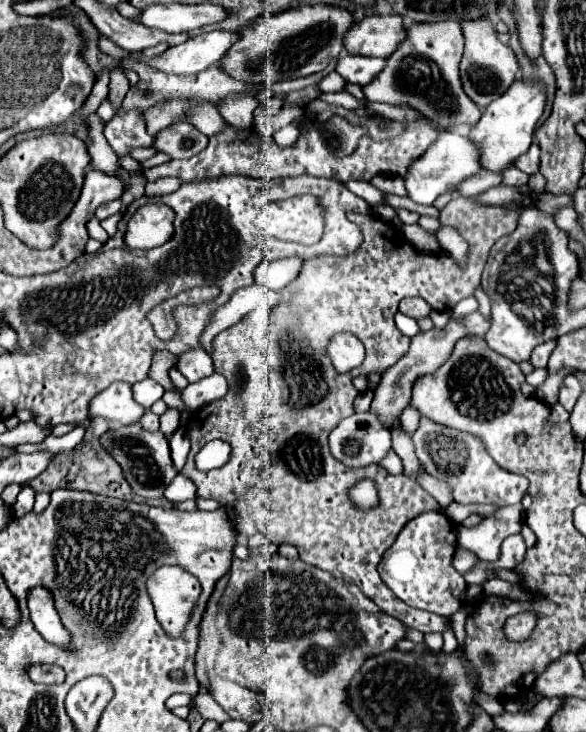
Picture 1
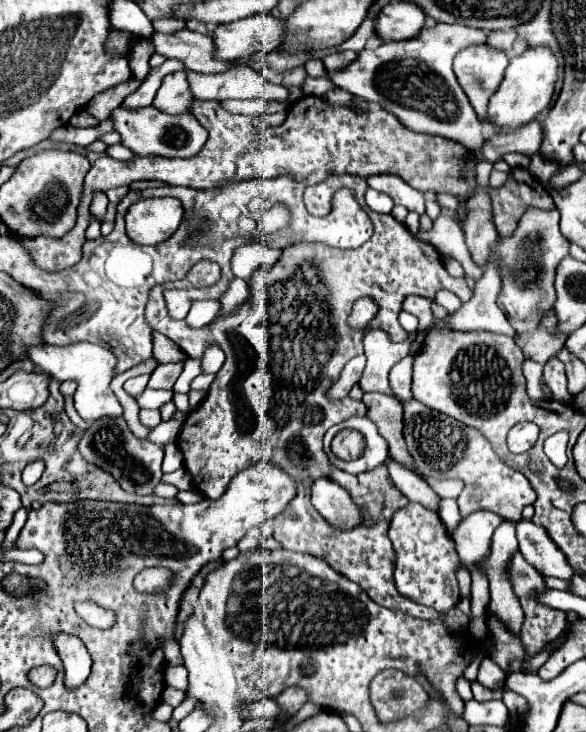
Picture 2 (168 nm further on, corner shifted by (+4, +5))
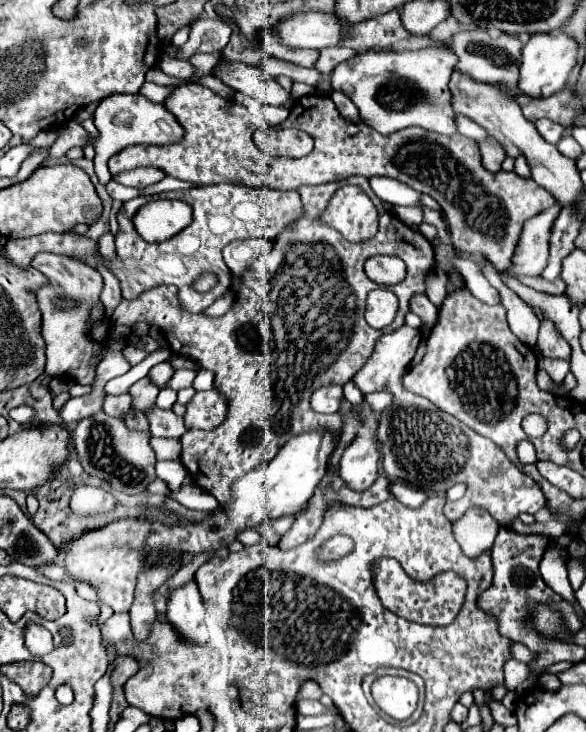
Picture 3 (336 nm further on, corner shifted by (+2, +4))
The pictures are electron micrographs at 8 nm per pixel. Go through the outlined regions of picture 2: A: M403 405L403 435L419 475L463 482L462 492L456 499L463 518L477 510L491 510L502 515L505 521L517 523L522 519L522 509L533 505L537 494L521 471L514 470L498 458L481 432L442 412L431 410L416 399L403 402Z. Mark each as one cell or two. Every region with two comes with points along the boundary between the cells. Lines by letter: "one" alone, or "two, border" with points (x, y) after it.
A: one

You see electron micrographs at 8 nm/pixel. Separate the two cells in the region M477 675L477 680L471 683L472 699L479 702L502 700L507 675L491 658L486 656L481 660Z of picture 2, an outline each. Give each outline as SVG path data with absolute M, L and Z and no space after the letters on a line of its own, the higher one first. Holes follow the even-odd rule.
M487 656L481 660L477 675L477 682L484 685L484 687L489 689L505 687L507 675L504 675L504 671Z
M474 681L471 683L471 691L473 693L473 700L478 700L479 702L487 701L487 700L502 700L503 698L503 689L504 687L501 686L497 689L489 689L484 687L484 685L480 684L479 682Z

